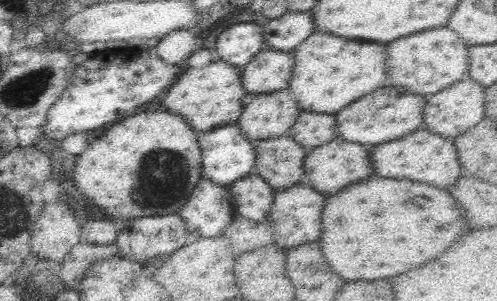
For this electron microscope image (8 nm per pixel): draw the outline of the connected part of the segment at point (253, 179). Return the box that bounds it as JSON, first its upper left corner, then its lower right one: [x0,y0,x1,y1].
[228,169,276,222]

